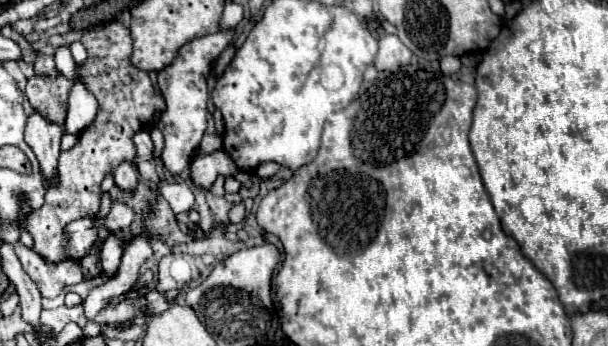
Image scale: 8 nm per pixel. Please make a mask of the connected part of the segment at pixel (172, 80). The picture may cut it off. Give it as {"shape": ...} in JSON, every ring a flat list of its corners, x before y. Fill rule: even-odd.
{"shape":[[224,29,220,33,190,41,192,45,184,47,182,53,178,55,178,59,174,59,174,63,170,67,166,67,158,73,158,85,160,85,160,91,166,101,166,109,158,121,158,127,164,135,164,149,162,149,160,157,162,157,164,167,172,175,178,175,182,169,186,169,198,151,200,139,208,126,207,79,210,75,210,67,212,67,214,59,232,43,234,33,236,33,236,29],[208,43,216,43,216,47,208,45]]}

